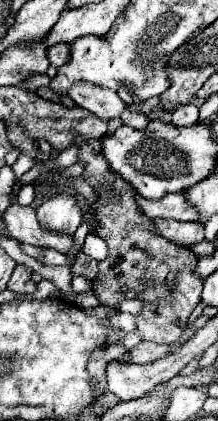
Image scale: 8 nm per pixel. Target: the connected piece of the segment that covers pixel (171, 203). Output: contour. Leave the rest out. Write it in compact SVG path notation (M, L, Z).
M136 194L136 200L140 212L144 212L146 216L150 212L152 218L174 218L174 220L188 220L188 222L198 220L196 210L186 202L182 194L170 194L164 196L162 200L146 200Z

